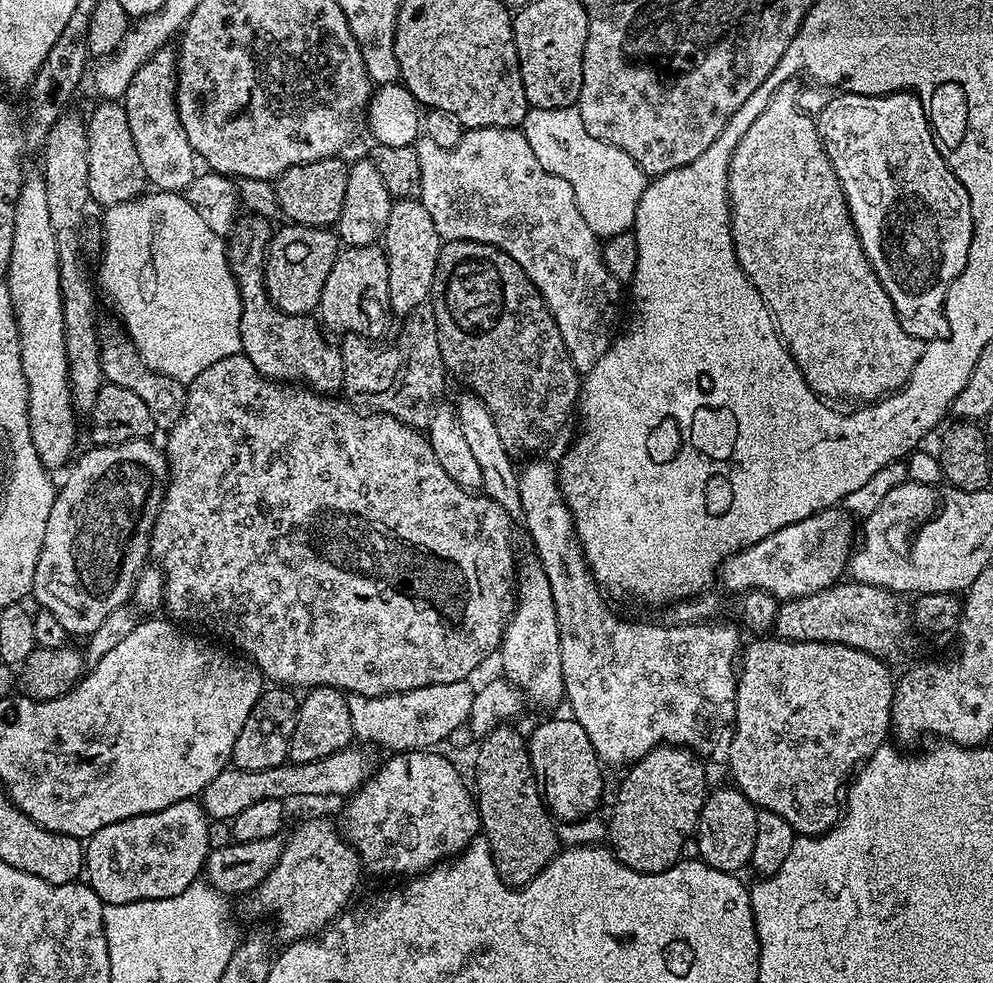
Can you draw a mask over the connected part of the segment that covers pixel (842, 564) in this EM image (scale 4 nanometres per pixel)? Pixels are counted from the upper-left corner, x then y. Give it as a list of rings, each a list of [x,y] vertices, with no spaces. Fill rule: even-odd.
[[[837,506],[816,512],[810,518],[802,518],[802,522],[782,526],[782,530],[762,538],[762,542],[754,542],[754,546],[728,557],[720,565],[719,583],[724,583],[737,594],[757,588],[778,602],[826,590],[831,584],[837,583],[849,567],[854,541],[858,536],[857,525],[852,523],[853,517],[843,507]]]

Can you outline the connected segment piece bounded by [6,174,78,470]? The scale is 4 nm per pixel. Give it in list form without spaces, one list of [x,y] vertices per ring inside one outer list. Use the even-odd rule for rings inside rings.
[[[40,174],[25,175],[18,202],[14,206],[14,242],[8,263],[6,287],[14,306],[20,335],[22,374],[28,387],[28,421],[30,434],[34,438],[34,450],[38,450],[38,458],[45,468],[55,470],[64,463],[67,465],[77,451],[78,413],[72,402],[72,387],[68,385],[62,290],[58,278],[58,246],[54,246],[54,226],[50,226],[46,182]]]

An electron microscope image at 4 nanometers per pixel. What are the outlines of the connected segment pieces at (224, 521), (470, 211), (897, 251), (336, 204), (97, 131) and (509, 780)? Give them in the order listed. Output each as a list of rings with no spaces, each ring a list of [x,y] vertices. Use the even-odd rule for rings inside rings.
[[[241,354],[222,358],[218,362],[214,362],[214,366],[206,366],[206,370],[202,370],[202,374],[198,374],[198,378],[192,380],[187,389],[184,413],[178,418],[177,424],[166,432],[166,438],[168,438],[168,448],[166,447],[168,479],[164,490],[164,501],[160,507],[158,518],[152,527],[152,543],[150,545],[150,552],[155,563],[164,572],[163,607],[168,608],[169,613],[167,612],[167,615],[173,621],[183,622],[185,625],[201,624],[202,627],[209,628],[213,632],[213,634],[211,633],[213,637],[221,636],[222,639],[229,640],[233,644],[233,646],[231,645],[233,649],[241,648],[241,650],[236,650],[239,650],[247,659],[251,660],[260,669],[261,674],[273,685],[291,686],[293,689],[300,688],[299,690],[323,686],[339,688],[345,694],[356,693],[366,696],[394,695],[418,690],[419,687],[426,687],[431,684],[467,680],[472,676],[471,672],[491,652],[493,655],[499,649],[500,639],[504,637],[506,617],[509,615],[510,605],[514,600],[516,586],[518,556],[512,553],[513,517],[509,516],[506,510],[502,510],[502,506],[498,506],[498,502],[494,502],[489,496],[477,494],[475,491],[458,486],[458,482],[454,482],[454,478],[450,478],[450,474],[446,474],[446,470],[442,470],[438,458],[434,458],[434,450],[430,446],[427,435],[421,429],[414,428],[411,424],[403,424],[398,418],[379,410],[365,414],[363,411],[353,408],[344,398],[333,398],[331,395],[321,394],[307,386],[293,386],[288,382],[270,380],[260,373],[254,366],[254,362],[250,362],[250,358]]]
[[[473,128],[462,138],[462,142],[458,142],[456,148],[443,148],[430,142],[428,136],[421,135],[414,147],[420,171],[418,198],[429,211],[430,218],[434,221],[434,230],[438,230],[441,241],[473,240],[483,244],[493,244],[495,248],[501,248],[506,254],[510,254],[510,258],[514,258],[514,262],[518,262],[518,266],[522,266],[522,270],[528,275],[532,285],[540,291],[540,297],[546,302],[546,306],[562,334],[562,342],[566,342],[566,350],[570,354],[572,365],[576,367],[577,373],[589,372],[598,362],[598,358],[602,358],[602,354],[606,354],[606,350],[614,339],[612,319],[616,316],[616,299],[620,296],[621,285],[614,282],[614,277],[608,273],[608,267],[604,265],[601,241],[595,230],[586,222],[586,218],[582,218],[582,210],[578,210],[578,202],[574,198],[574,190],[570,186],[570,182],[566,182],[566,178],[558,178],[558,174],[550,174],[550,170],[546,170],[542,166],[533,141],[529,140],[520,128]]]
[[[840,92],[833,96],[836,97],[818,115],[820,139],[844,188],[846,206],[866,258],[874,274],[878,274],[878,282],[882,282],[902,330],[925,342],[947,340],[950,322],[944,309],[946,294],[954,278],[962,274],[970,254],[970,194],[946,166],[928,122],[928,109],[915,92],[891,92],[885,96]]]
[[[340,156],[306,162],[302,166],[290,166],[274,181],[279,215],[293,224],[305,224],[311,228],[332,228],[342,214],[342,202],[346,199],[348,164]]]
[[[101,99],[100,105],[87,117],[88,145],[90,146],[90,174],[88,195],[100,206],[109,208],[127,200],[135,200],[145,191],[146,179],[138,160],[137,147],[127,121],[123,103]]]
[[[499,726],[479,741],[478,746],[480,746],[480,749],[476,752],[476,788],[474,784],[474,799],[476,801],[476,808],[480,812],[482,834],[488,839],[488,848],[492,852],[492,861],[498,870],[498,874],[504,879],[506,884],[523,886],[535,878],[535,876],[537,876],[540,871],[542,871],[543,868],[556,857],[558,851],[558,837],[556,834],[556,824],[548,809],[545,808],[544,800],[540,797],[540,788],[536,785],[536,776],[532,772],[532,759],[528,756],[528,745],[525,737],[523,735],[520,737],[514,729],[508,727],[512,726]]]

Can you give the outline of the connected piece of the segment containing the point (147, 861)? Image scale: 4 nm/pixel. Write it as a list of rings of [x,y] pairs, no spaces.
[[[195,799],[123,819],[123,824],[138,824],[138,884],[122,886],[122,898],[116,898],[118,905],[180,896],[197,881],[211,851],[208,821],[203,805]]]

